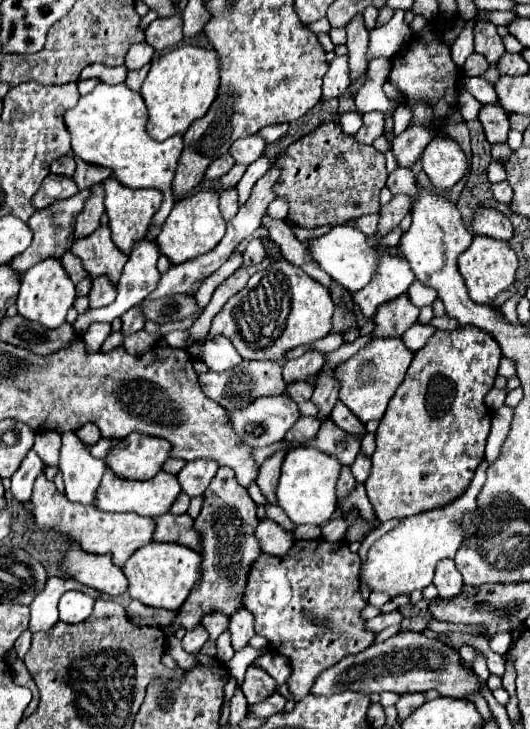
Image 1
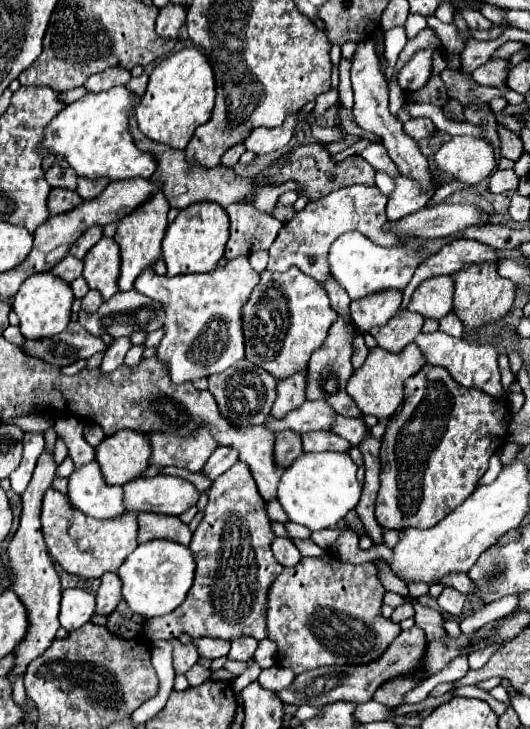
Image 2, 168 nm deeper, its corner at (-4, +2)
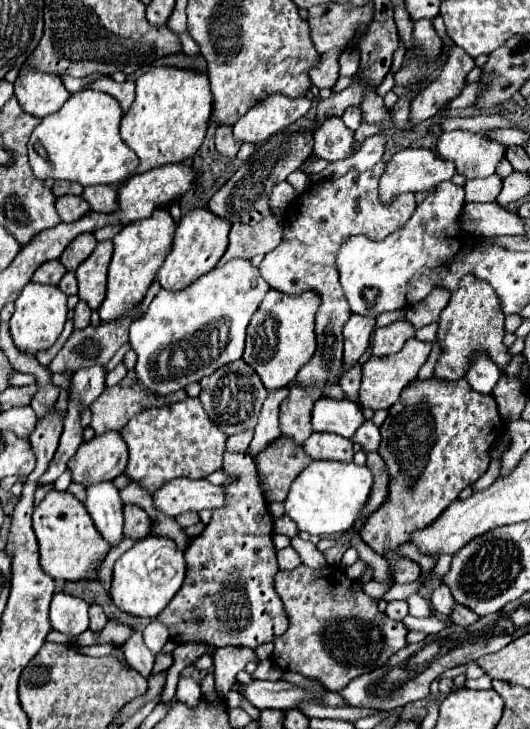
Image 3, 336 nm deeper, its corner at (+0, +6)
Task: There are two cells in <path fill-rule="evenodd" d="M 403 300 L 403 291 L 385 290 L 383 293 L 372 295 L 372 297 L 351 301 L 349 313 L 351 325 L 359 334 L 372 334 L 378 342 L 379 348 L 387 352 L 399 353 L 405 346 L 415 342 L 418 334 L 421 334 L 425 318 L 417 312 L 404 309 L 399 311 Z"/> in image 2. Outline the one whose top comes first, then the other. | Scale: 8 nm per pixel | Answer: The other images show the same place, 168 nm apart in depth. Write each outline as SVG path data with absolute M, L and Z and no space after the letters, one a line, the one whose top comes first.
M385 290L372 297L351 301L349 313L351 325L359 334L371 334L384 326L399 311L403 291Z
M404 309L394 314L384 326L375 329L372 336L376 338L379 348L387 352L399 353L405 346L415 342L421 334L425 318L417 312Z

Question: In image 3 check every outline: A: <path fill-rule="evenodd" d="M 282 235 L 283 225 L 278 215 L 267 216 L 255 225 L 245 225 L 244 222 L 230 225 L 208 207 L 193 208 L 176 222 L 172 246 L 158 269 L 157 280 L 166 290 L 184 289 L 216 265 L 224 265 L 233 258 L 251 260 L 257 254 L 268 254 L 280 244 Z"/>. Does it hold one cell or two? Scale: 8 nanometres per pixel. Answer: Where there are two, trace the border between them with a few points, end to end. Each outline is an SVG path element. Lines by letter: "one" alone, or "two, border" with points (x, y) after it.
A: two, border (231, 225), (225, 251), (218, 261), (220, 263)

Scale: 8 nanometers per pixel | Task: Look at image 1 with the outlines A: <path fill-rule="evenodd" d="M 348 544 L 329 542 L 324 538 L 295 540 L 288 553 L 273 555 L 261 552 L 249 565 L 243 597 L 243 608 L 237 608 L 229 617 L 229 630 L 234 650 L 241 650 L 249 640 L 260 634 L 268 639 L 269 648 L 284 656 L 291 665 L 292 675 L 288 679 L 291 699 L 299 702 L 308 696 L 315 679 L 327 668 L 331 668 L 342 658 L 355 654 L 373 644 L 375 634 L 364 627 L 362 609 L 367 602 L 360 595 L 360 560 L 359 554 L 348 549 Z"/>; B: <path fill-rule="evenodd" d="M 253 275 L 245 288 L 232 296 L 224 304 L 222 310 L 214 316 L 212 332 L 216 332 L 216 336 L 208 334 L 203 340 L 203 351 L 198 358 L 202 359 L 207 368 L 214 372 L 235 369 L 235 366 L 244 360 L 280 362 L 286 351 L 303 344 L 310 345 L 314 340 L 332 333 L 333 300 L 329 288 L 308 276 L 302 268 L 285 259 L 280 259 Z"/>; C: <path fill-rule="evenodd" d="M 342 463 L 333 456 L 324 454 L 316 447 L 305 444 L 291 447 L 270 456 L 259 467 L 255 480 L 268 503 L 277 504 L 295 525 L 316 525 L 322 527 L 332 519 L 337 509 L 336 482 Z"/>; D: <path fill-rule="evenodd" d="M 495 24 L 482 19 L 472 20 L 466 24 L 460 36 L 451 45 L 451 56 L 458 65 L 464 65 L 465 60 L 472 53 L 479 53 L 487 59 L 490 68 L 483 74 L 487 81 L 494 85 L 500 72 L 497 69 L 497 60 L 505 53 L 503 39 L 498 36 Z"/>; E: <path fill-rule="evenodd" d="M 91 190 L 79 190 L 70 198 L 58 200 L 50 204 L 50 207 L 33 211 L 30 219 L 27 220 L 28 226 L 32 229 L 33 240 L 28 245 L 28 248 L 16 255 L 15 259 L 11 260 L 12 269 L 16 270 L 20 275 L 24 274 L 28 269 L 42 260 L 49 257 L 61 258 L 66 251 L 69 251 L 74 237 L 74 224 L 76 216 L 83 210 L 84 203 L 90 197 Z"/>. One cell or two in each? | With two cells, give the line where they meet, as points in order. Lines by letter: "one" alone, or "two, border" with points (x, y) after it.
A: two, border (243, 607), (253, 615), (255, 633)
B: two, border (216, 335), (218, 333), (225, 335), (245, 359)
C: two, border (285, 451), (275, 489), (277, 503)
D: two, border (475, 22), (472, 28), (473, 49), (475, 52)
E: one

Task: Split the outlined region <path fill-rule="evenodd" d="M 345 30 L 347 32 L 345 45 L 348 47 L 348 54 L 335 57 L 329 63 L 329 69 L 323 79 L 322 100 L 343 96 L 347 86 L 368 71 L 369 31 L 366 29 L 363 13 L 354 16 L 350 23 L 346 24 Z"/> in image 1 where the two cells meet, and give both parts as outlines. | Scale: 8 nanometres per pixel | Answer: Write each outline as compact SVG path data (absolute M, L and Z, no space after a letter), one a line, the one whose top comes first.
M359 13L346 24L347 55L349 59L349 71L351 81L357 81L362 74L367 73L369 61L367 61L367 47L369 31L366 29L363 13Z
M348 55L335 57L324 75L321 99L329 100L343 96L351 82Z

